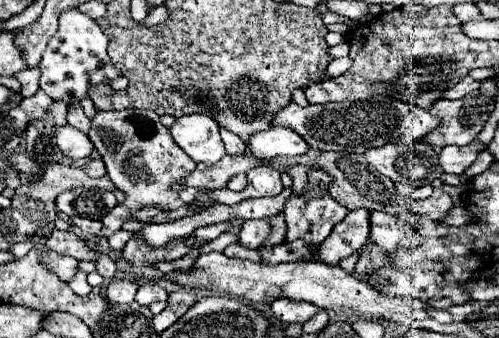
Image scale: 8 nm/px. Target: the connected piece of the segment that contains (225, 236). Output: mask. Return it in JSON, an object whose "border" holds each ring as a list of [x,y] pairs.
{"border":[[[229,232],[222,233],[219,237],[209,242],[208,244],[199,248],[199,254],[208,253],[211,251],[220,251],[223,252],[224,248],[230,244],[237,243],[238,236],[231,234]]]}

